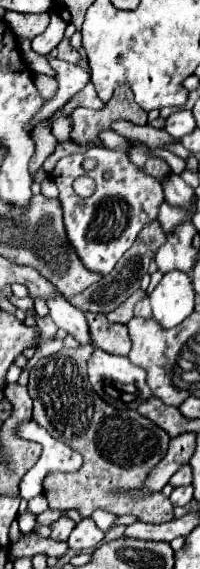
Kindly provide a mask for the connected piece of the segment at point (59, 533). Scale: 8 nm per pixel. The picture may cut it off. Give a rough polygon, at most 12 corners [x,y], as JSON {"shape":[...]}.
{"shape":[[68,517],[52,525],[52,539],[66,541],[74,529],[74,521]]}

